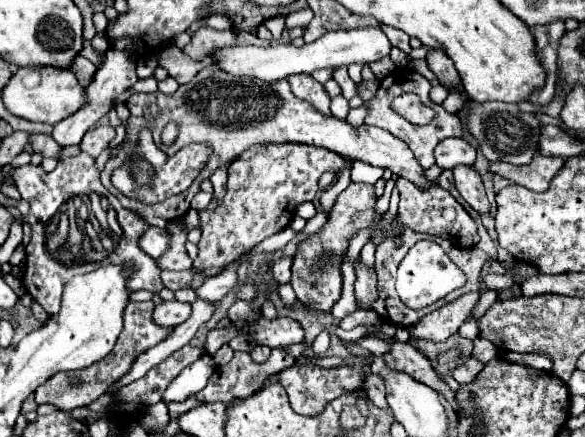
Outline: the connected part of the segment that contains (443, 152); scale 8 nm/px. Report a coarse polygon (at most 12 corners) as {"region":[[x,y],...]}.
{"region":[[463,139],[435,147],[437,165],[475,165],[477,151]]}

